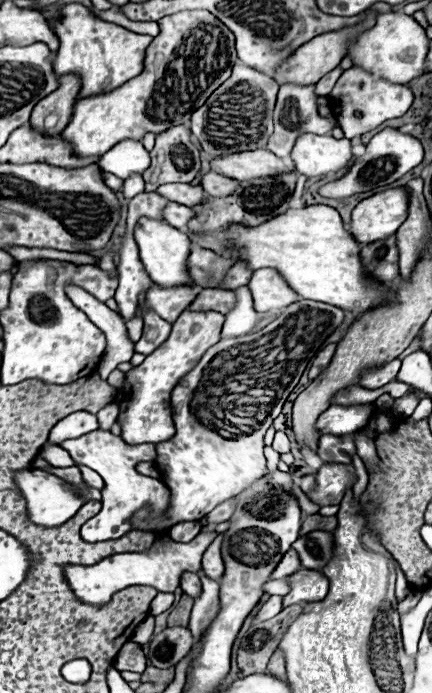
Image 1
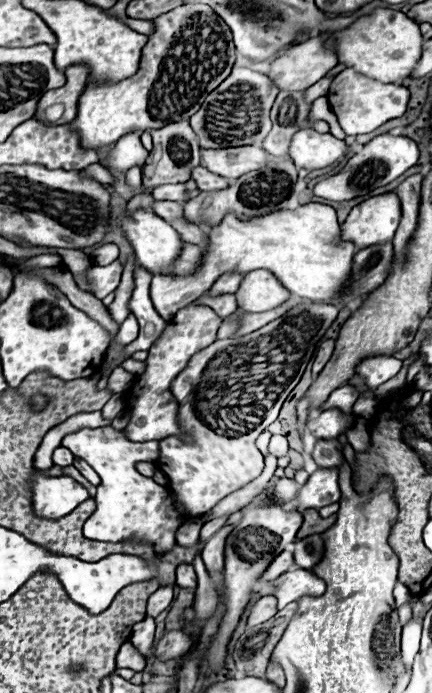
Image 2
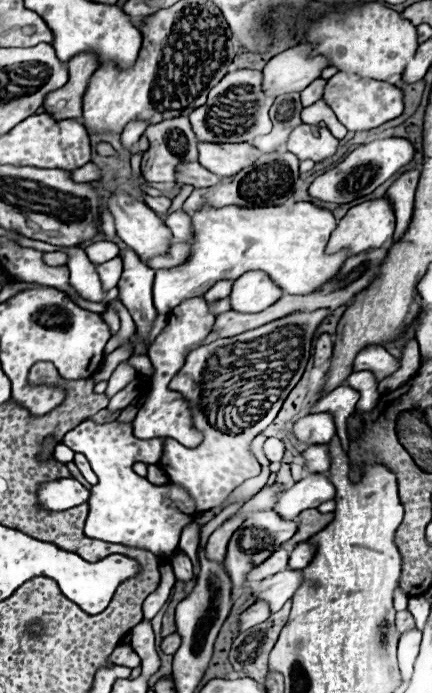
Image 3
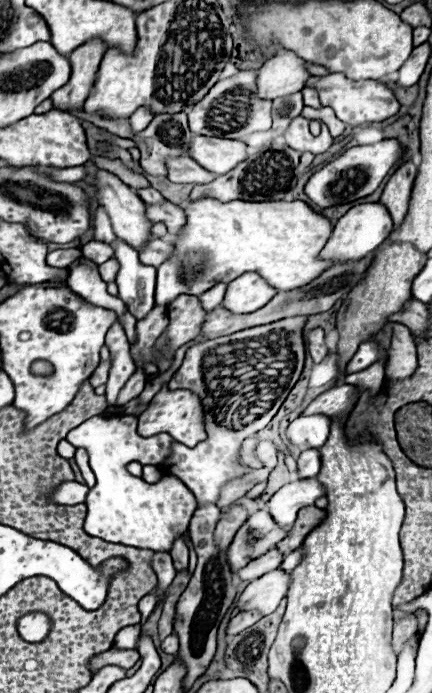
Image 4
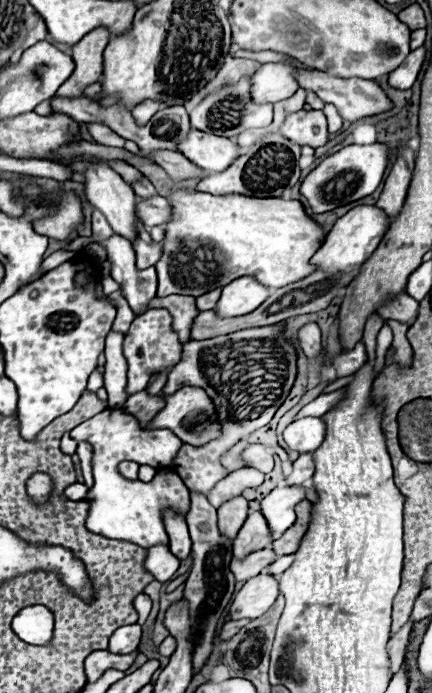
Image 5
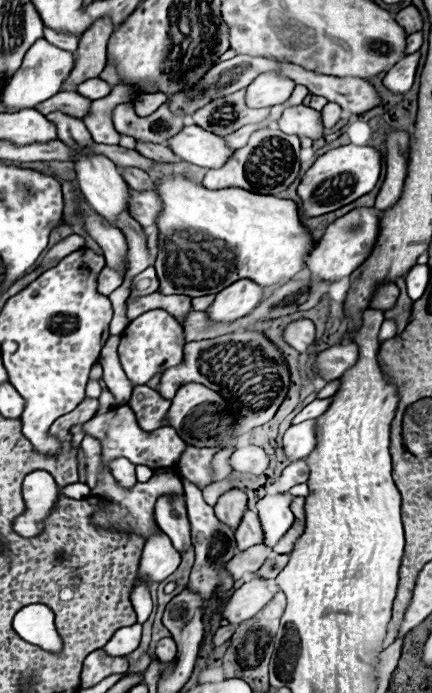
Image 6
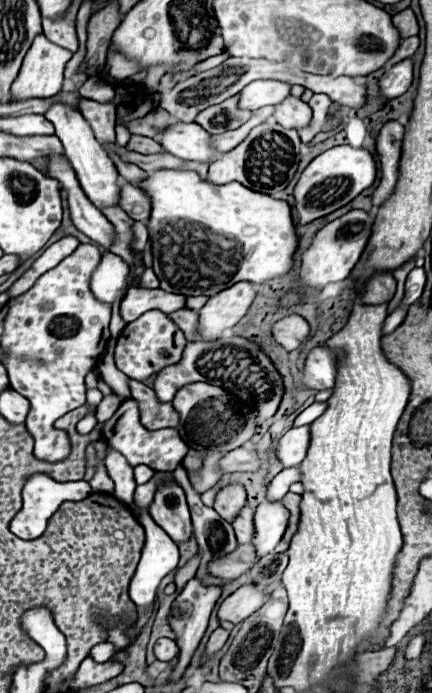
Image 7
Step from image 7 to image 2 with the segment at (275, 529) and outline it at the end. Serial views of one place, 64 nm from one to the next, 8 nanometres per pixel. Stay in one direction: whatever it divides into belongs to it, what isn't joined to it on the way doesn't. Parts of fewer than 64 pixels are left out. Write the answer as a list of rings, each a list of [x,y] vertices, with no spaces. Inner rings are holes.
[[[320,468],[316,470],[310,480],[300,486],[298,498],[288,504],[288,508],[306,510],[306,508],[322,508],[340,500],[340,486],[338,486],[338,468]]]

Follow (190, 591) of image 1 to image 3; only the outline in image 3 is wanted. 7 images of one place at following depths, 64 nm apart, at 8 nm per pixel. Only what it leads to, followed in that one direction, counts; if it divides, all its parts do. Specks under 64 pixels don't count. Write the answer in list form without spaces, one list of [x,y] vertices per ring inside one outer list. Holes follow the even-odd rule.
[[[180,552],[172,554],[172,568],[174,568],[176,580],[180,582],[190,582],[194,578],[194,568],[186,554],[180,554]]]

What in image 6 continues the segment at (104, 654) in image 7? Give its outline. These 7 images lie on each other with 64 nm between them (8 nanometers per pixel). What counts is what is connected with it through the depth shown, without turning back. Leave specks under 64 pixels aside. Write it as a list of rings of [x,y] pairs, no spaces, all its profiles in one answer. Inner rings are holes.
[[[140,624],[124,626],[124,628],[114,632],[110,642],[102,650],[108,656],[126,656],[126,654],[130,654],[130,652],[134,652],[138,648],[138,644],[140,644],[140,632],[142,632]]]

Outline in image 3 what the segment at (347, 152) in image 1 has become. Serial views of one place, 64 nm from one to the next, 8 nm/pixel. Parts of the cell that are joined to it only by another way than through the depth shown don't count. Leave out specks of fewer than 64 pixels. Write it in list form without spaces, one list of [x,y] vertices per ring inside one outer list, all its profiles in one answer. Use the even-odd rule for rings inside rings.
[[[300,124],[300,128],[294,128],[288,138],[288,152],[296,154],[300,162],[304,160],[322,162],[334,156],[338,146],[340,146],[340,140],[334,138],[326,128],[320,128],[316,136],[308,124]]]

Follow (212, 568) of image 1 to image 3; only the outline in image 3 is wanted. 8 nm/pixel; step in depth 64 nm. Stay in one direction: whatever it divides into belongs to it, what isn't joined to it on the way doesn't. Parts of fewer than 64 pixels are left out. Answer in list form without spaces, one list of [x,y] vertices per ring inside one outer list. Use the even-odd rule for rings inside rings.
[[[232,516],[230,520],[226,520],[216,532],[212,532],[208,544],[206,544],[206,558],[212,562],[224,562],[226,556],[226,544],[232,536],[232,532],[236,532],[236,528],[240,528],[240,524],[244,522],[244,516]]]

